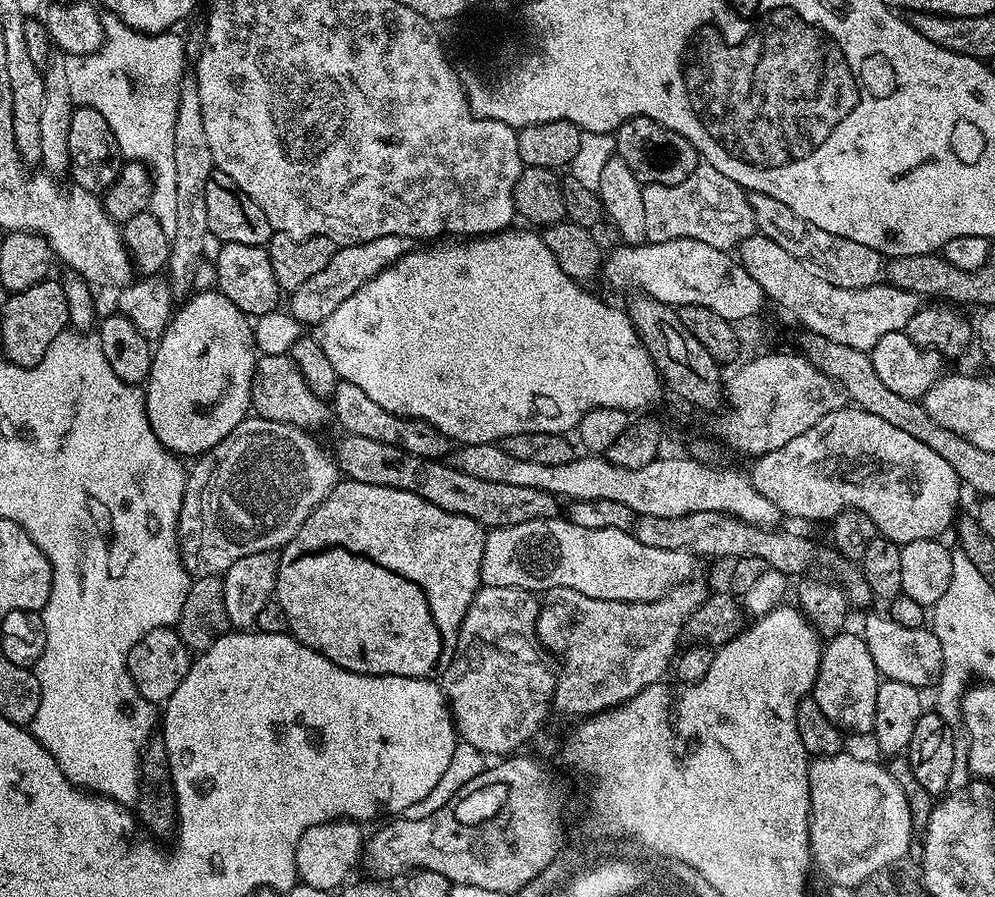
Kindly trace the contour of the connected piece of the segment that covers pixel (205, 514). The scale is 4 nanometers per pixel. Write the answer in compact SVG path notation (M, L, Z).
M245 418L233 430L229 436L222 438L222 442L218 442L218 446L214 446L212 451L205 452L203 456L195 461L196 464L187 473L186 480L191 485L190 491L184 497L183 515L187 522L181 523L178 528L178 536L182 543L179 545L180 561L183 562L184 568L188 571L189 577L195 578L199 576L220 576L234 562L238 562L238 558L246 558L246 554L258 554L259 552L276 552L283 549L284 545L289 544L294 538L294 534L306 522L306 518L310 518L310 514L322 503L328 495L331 494L332 488L341 479L342 473L336 466L335 459L331 455L324 453L324 448L315 440L315 435L309 434L305 429L295 428L289 424L282 422L270 422L259 418Z

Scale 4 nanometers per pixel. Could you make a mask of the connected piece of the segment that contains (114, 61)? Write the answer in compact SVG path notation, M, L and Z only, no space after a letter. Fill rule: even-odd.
M107 10L100 12L100 21L104 27L104 44L99 52L89 56L68 56L66 75L70 85L70 98L73 105L93 108L106 118L108 129L116 133L117 140L124 142L120 146L121 157L143 162L150 169L153 186L161 187L174 172L174 126L178 114L180 81L185 78L184 40L175 36L175 31L136 32L126 22ZM127 140L161 140L164 144L127 144Z

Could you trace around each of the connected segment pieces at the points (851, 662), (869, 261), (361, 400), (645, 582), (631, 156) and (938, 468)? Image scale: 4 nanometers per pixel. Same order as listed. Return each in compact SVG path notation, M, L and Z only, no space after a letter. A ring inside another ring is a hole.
M845 630L831 637L821 647L820 665L810 699L818 702L822 714L830 718L836 727L848 732L872 732L874 710L878 706L878 686L882 677L870 658L870 646L866 646L859 631Z
M753 192L748 201L754 210L759 235L778 242L778 246L782 246L786 254L794 254L794 258L804 261L805 264L827 270L828 281L834 286L869 288L870 285L881 283L885 279L886 260L878 250L870 250L870 246L861 246L859 242L850 242L850 238L838 238L838 234L829 234L806 218L798 218L798 214L794 214L790 206L778 202L778 198Z
M337 379L336 389L330 401L330 412L334 420L337 420L344 427L343 431L347 435L371 438L374 442L386 442L386 446L398 446L398 450L406 450L415 456L425 456L428 460L444 460L454 448L453 441L444 436L437 428L430 427L424 420L415 420L409 416L399 416L390 410L382 410L382 406L378 406L378 402L366 398L366 394L362 394L362 389L354 386L354 382Z
M567 518L522 522L518 526L491 529L484 537L482 550L481 581L487 587L506 586L525 588L527 592L541 594L549 588L573 588L578 594L586 594L595 600L656 600L677 584L691 581L688 574L688 557L691 552L682 550L658 550L654 546L642 546L631 531L586 530L586 526L574 526Z
M635 116L626 122L622 122L622 126L616 129L614 133L614 143L616 145L615 155L633 171L634 177L640 180L642 185L674 186L678 182L686 182L686 178L690 178L690 174L694 174L696 167L702 163L700 153L696 151L696 147L685 136L662 126L654 118Z
M855 406L826 414L826 418L810 426L806 434L798 434L798 438L786 442L786 446L755 457L751 464L750 479L758 494L770 498L785 517L828 522L840 512L861 512L874 522L879 535L903 546L915 540L943 537L943 532L953 527L958 516L956 503L960 500L962 485L950 462L930 450L926 442L918 442L918 438L906 434L906 430L898 430L898 426L890 426L890 422Z

